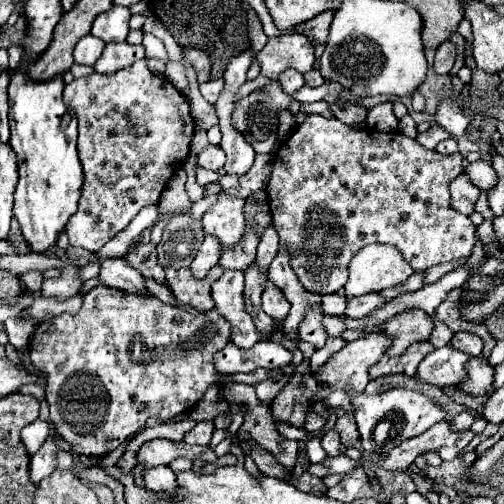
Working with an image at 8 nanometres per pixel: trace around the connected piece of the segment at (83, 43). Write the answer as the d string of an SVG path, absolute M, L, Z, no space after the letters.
M87 34L85 38L79 40L79 44L75 46L75 52L73 52L73 58L77 64L85 64L85 66L93 66L95 60L101 56L103 52L103 46L105 42Z

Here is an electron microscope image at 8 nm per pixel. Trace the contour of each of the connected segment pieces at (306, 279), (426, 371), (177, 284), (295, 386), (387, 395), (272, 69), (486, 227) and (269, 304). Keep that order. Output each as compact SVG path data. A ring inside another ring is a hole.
M311 114L303 124L299 124L295 128L295 132L289 136L289 140L275 152L273 158L273 174L267 186L267 194L269 194L269 206L271 206L271 216L273 216L273 224L279 232L279 238L283 244L287 244L289 252L291 252L291 268L295 270L299 282L303 284L303 288L307 292L315 292L315 294L331 294L335 290L339 290L345 280L347 280L347 264L351 260L353 254L357 254L363 246L371 244L371 242L379 242L379 244L391 244L395 246L401 254L403 260L413 268L413 270L427 270L435 264L441 262L449 262L449 260L457 260L463 256L471 254L471 248L475 244L475 226L467 216L461 216L459 212L455 212L449 206L449 182L453 182L461 172L463 172L463 156L457 154L439 154L435 150L427 150L423 148L417 140L401 134L401 132L377 132L377 130L353 130L351 126L339 122L337 118L325 118L319 114Z
M443 346L427 354L427 358L419 364L417 378L435 386L445 384L461 384L469 380L467 376L467 362L471 360L471 354L465 354L453 346Z
M217 264L205 278L195 278L191 276L189 268L183 270L165 270L167 272L167 284L171 286L175 298L181 304L187 304L195 310L211 310L213 308L213 298L211 298L211 284L221 276L223 268Z
M303 360L291 380L285 384L285 388L275 396L275 400L271 402L271 410L275 412L275 416L295 428L303 426L303 418L305 418L305 400L303 398L303 378L305 374L309 374L309 360Z
M393 388L393 390L383 392L379 396L369 396L365 392L361 392L361 394L351 392L351 404L353 404L353 412L355 412L355 422L357 422L357 428L361 434L361 448L365 452L389 452L401 440L413 438L413 436L429 430L433 424L445 420L445 416L447 416L445 406L441 406L435 400L431 400L429 396L415 392L415 390L409 390L409 388ZM383 420L391 422L391 432L389 432L387 442L381 448L373 440L373 430Z
M281 34L269 38L267 46L257 54L261 64L261 76L277 80L287 68L295 68L305 74L315 68L315 48L303 34Z
M483 220L483 224L477 226L477 238L481 242L495 242L497 244L497 238L495 238L493 226L491 226L491 220Z
M271 280L263 292L263 310L273 318L273 320L285 320L289 310L291 310L291 304L289 300L285 298L285 294L281 292L279 286L275 286Z

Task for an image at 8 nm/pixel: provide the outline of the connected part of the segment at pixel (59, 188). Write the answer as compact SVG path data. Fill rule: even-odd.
M23 70L9 82L9 128L11 148L17 152L19 184L15 190L13 214L17 216L23 236L33 252L45 252L55 244L57 234L77 212L83 172L77 158L77 120L65 110L61 100L63 78L47 82L29 82Z

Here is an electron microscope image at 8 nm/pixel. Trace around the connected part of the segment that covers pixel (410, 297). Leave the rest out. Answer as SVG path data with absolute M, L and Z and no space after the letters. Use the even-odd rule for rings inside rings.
M465 266L455 268L453 272L445 274L437 282L427 284L427 286L423 286L421 290L417 290L413 294L403 294L401 298L395 298L389 306L383 306L371 318L365 318L365 320L347 320L347 328L351 330L351 328L363 326L363 324L371 324L371 322L385 322L391 316L399 314L401 308L421 308L421 310L429 312L429 316L434 318L435 308L445 300L445 294L451 292L453 288L461 288L467 278L469 278L469 268L465 268Z

